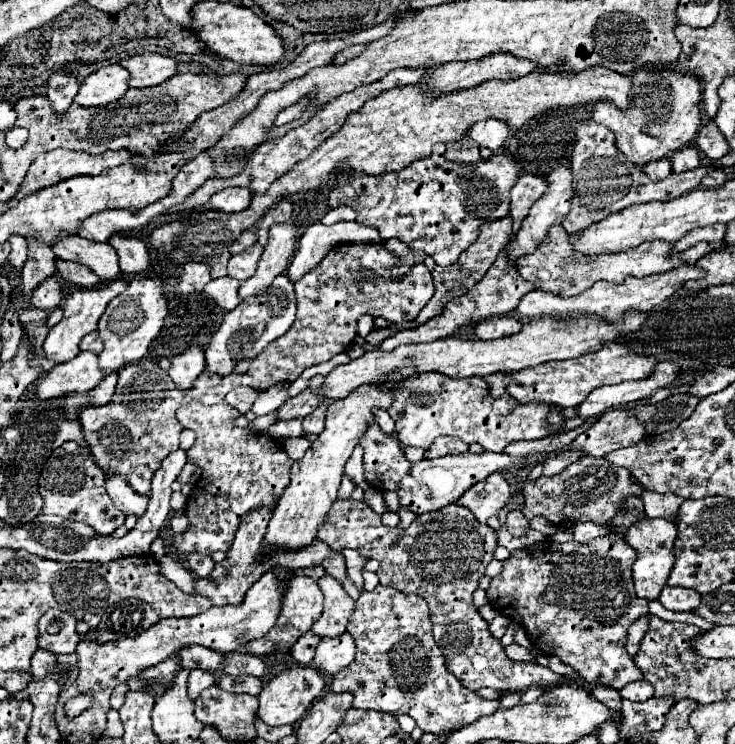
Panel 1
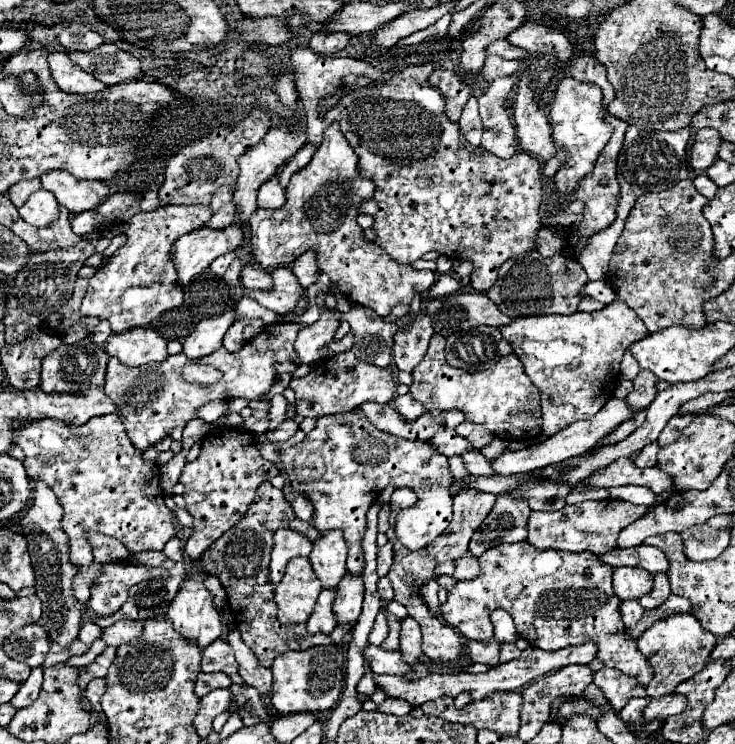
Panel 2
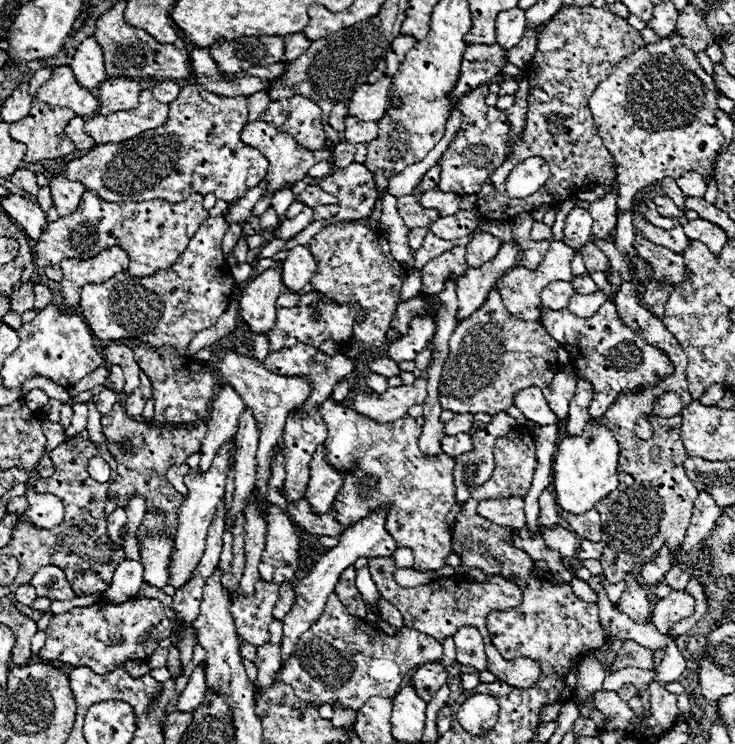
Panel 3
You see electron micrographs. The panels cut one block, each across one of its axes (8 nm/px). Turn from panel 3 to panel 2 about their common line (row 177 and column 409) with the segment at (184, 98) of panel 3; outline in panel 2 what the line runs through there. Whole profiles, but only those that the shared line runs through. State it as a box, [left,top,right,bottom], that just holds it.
[292,48,542,292]

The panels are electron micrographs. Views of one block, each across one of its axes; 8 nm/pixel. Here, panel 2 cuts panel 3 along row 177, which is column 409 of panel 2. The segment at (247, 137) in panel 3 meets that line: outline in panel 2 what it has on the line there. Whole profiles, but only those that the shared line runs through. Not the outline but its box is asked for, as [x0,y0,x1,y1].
[250,124,436,316]

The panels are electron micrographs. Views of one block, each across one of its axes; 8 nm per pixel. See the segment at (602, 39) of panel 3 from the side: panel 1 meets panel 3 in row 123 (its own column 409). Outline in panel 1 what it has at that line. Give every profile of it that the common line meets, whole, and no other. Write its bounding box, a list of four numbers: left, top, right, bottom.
[318,498,564,692]

